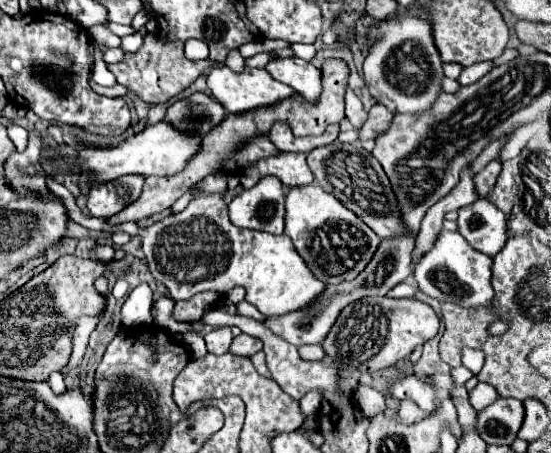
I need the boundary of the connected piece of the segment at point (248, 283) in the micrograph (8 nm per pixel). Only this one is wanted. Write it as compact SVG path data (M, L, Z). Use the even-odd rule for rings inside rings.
M47 179L57 197L63 199L65 210L73 221L95 231L125 231L131 237L141 239L147 267L155 281L169 289L173 301L191 299L201 291L215 291L219 295L229 293L233 287L245 287L247 301L255 305L263 315L283 315L309 305L321 291L323 283L315 279L305 261L295 251L287 235L271 235L265 231L239 229L229 221L227 203L223 195L199 195L181 213L163 217L161 221L141 227L135 221L113 225L109 219L85 217L71 192L59 183Z

